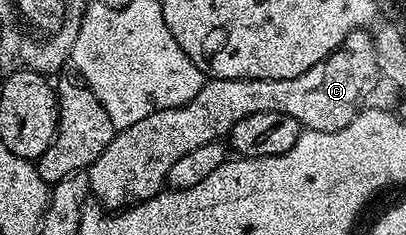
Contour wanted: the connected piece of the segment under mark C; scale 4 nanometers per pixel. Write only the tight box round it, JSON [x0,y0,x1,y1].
[91,30,381,210]

